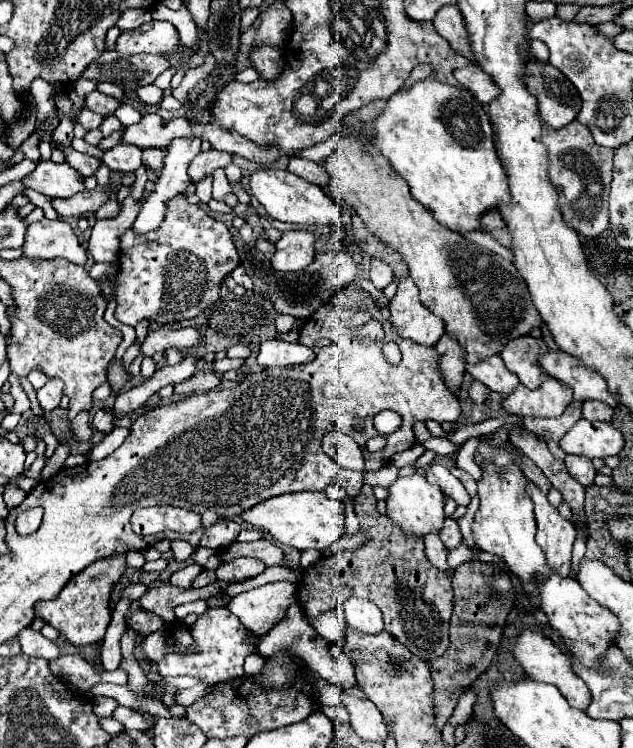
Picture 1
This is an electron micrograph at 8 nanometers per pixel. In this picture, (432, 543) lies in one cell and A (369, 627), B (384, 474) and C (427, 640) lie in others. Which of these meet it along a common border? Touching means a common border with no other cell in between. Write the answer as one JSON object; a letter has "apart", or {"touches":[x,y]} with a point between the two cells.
{"A":"apart","B":"apart","C":{"touches":[430,562]}}

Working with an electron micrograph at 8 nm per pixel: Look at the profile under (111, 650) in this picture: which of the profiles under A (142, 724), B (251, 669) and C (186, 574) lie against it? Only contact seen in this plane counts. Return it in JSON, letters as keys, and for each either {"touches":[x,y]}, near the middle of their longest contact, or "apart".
{"A":"apart","B":"apart","C":"apart"}

